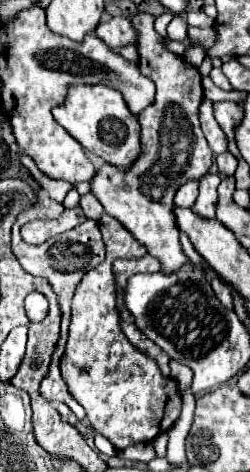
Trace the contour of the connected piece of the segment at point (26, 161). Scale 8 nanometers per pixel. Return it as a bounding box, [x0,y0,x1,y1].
[20,156,72,202]

